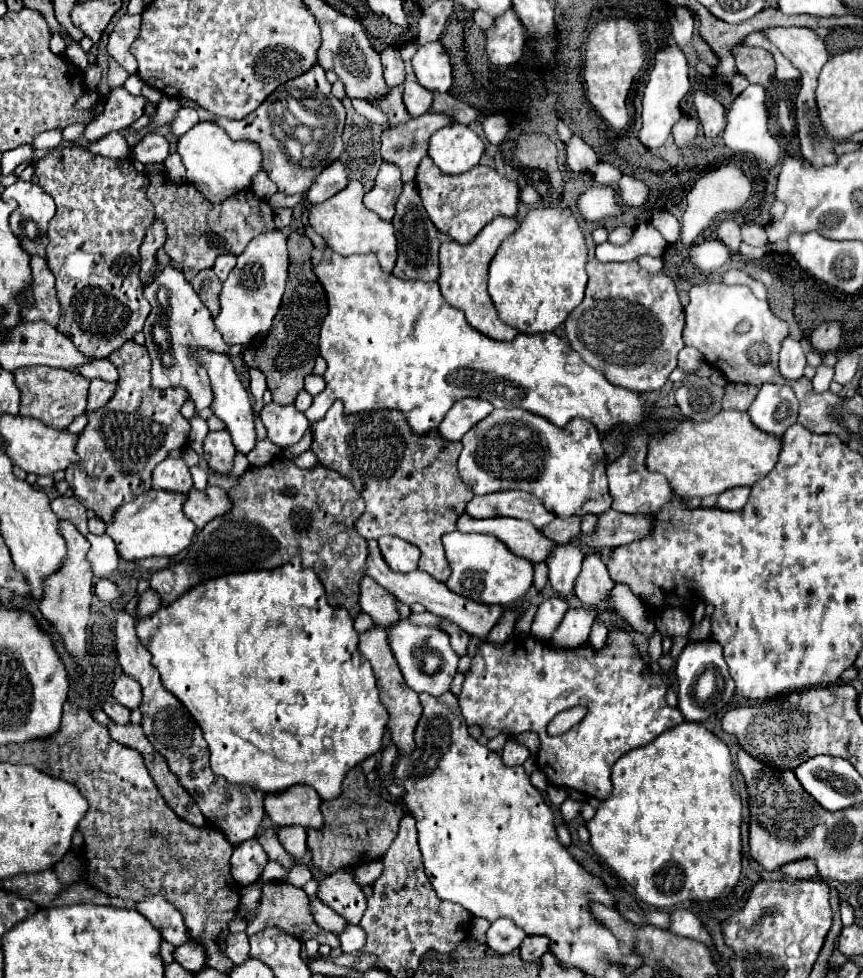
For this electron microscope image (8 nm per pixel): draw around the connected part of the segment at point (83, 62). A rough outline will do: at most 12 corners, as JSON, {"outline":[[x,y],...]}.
{"outline":[[62,31],[75,43],[66,49],[67,60],[84,70],[89,65],[87,54],[79,41]]}

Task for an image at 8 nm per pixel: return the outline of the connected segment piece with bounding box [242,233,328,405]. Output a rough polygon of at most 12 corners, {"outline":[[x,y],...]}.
{"outline":[[288,237],[290,275],[272,327],[242,359],[274,403],[294,403],[328,315],[310,239]]}

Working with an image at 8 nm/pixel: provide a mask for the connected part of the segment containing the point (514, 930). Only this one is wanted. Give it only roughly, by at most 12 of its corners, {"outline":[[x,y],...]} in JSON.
{"outline":[[496,919],[486,933],[492,951],[518,949],[526,933],[510,919]]}

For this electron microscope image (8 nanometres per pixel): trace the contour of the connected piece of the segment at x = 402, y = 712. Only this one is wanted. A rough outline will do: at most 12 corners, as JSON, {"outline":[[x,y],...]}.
{"outline":[[392,625],[360,633],[372,665],[390,737],[412,751],[422,705],[404,683],[388,643]]}

